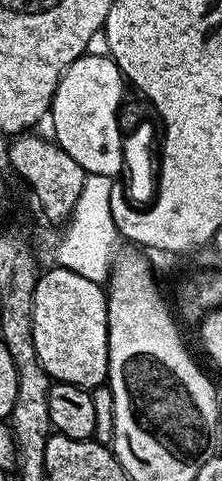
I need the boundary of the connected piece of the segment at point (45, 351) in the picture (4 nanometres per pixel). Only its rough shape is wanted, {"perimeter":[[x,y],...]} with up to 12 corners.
{"perimeter":[[66,267],[35,285],[33,340],[55,383],[109,378],[107,291]]}

